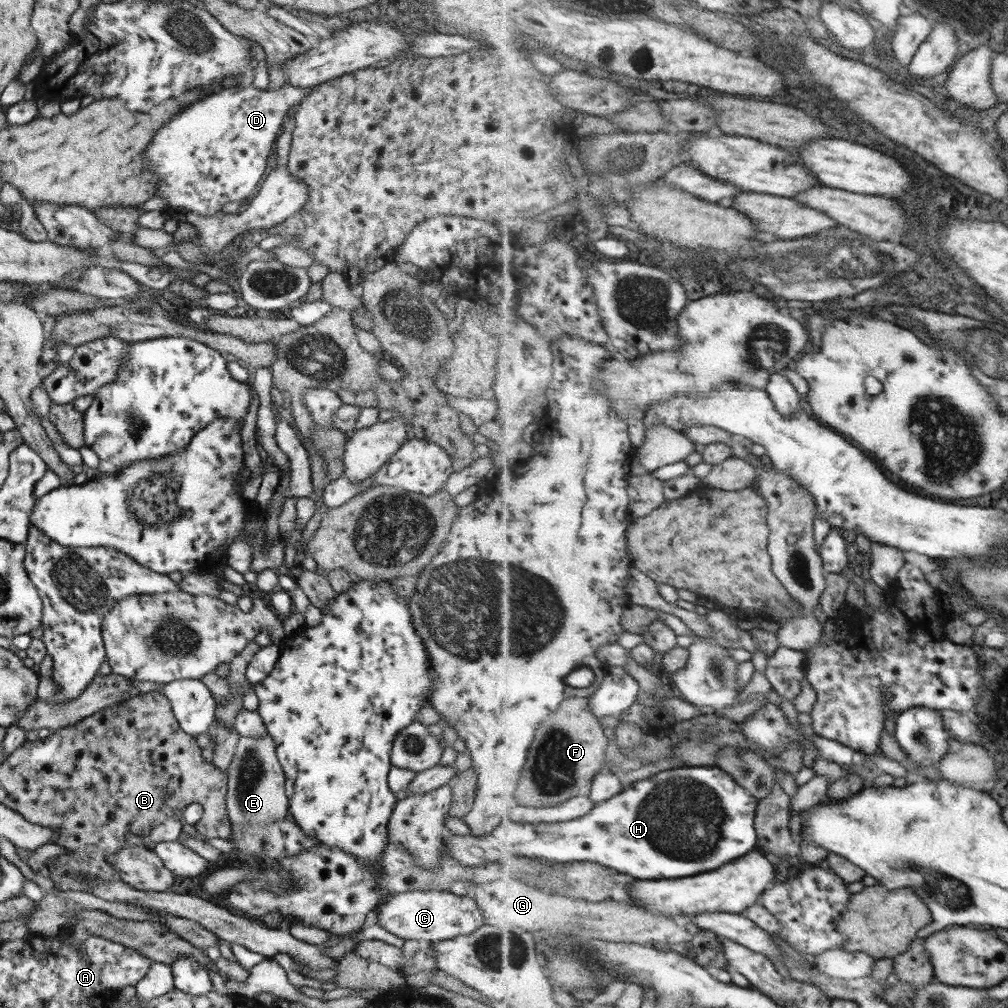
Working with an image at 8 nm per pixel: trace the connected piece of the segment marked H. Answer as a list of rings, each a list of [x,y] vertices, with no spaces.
[[[691,766],[659,771],[645,779],[635,781],[628,789],[622,790],[605,802],[594,805],[586,815],[577,819],[553,823],[528,823],[522,815],[511,822],[505,819],[489,834],[483,836],[461,836],[451,833],[442,838],[452,859],[465,866],[477,866],[488,861],[514,855],[545,858],[547,861],[570,863],[577,861],[598,862],[617,872],[631,874],[641,880],[659,878],[692,877],[752,852],[757,848],[757,830],[753,826],[759,798],[745,790],[728,772],[719,766]]]

